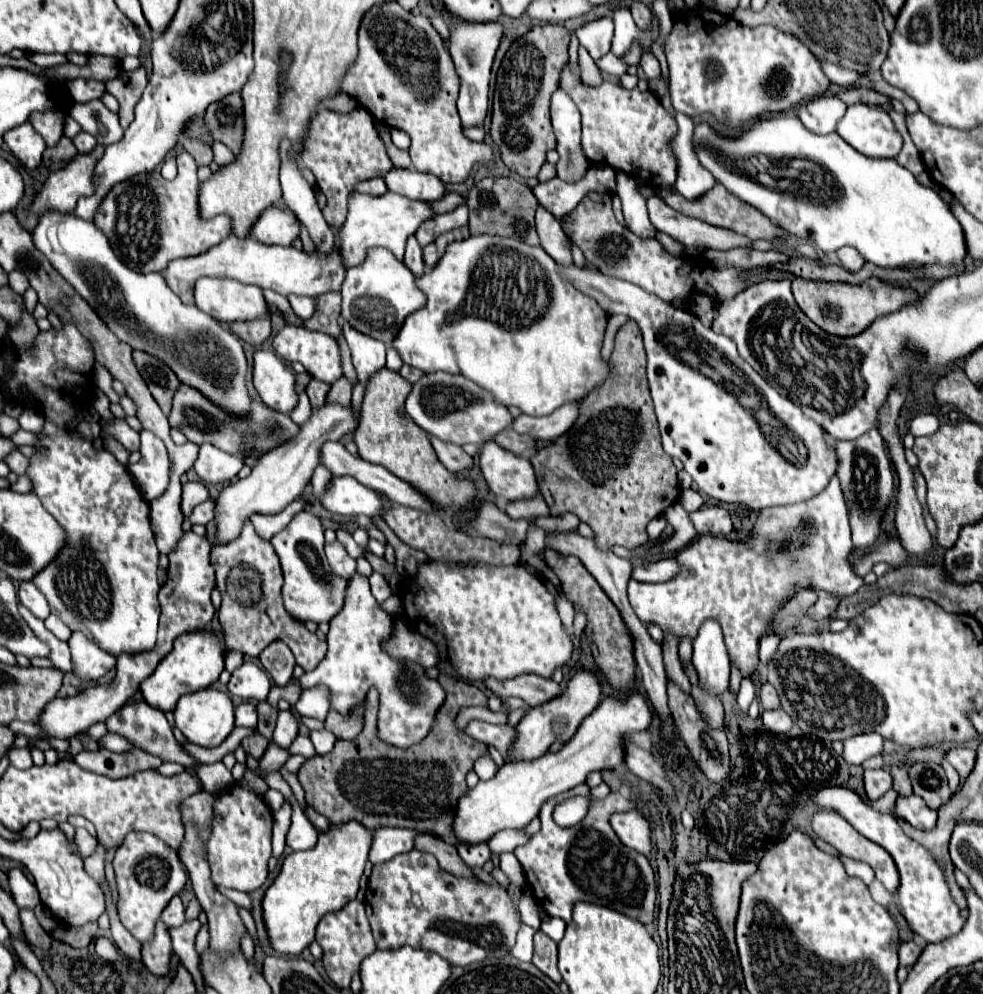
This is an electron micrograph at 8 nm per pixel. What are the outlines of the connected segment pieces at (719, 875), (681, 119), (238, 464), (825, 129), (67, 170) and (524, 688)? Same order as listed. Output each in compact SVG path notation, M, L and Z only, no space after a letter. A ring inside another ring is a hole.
M698 861L696 871L706 873L710 877L710 901L714 909L714 917L722 927L728 949L736 959L735 922L740 903L740 885L746 877L750 877L756 869L756 861Z
M678 111L674 113L674 119L678 123L678 137L674 137L674 153L678 153L678 181L674 189L688 201L696 201L712 189L714 179L710 177L710 171L702 169L700 161L694 157L694 149L690 145L694 121Z
M202 445L198 451L198 459L194 461L194 471L202 483L226 485L234 481L238 471L242 469L242 459L222 453L212 445Z
M826 95L800 105L796 111L804 127L820 135L832 133L836 129L836 123L842 119L842 113L846 113L846 105L838 101L838 97L826 97Z
M96 145L90 153L86 155L76 155L64 169L58 169L54 173L50 173L50 177L46 179L40 195L36 197L36 201L26 209L26 211L20 211L18 213L18 221L30 231L38 217L46 211L46 209L58 209L58 211L64 211L64 213L72 213L74 207L76 207L76 201L80 197L90 197L96 193L96 183L94 183L94 167L96 163L100 161L100 157L104 155L104 147L102 145Z
M524 673L514 679L504 679L504 681L496 681L492 677L486 677L482 683L486 685L486 689L490 689L500 699L518 697L528 707L542 705L560 693L558 683L554 683L552 679L544 679L540 675L534 675L534 673Z

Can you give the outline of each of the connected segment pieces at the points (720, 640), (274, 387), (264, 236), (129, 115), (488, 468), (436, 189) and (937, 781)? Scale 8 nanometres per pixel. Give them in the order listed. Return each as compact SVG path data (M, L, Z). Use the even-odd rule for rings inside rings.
M706 619L698 629L692 663L698 671L702 687L706 687L712 695L720 695L728 689L730 659L718 621Z
M256 351L254 387L266 407L290 413L298 403L296 375L274 351Z
M270 207L260 213L258 221L250 227L250 237L264 245L282 245L288 247L298 237L298 219L290 211L280 211Z
M138 67L136 71L122 71L116 79L106 83L108 93L112 93L119 104L119 122L123 129L128 129L134 121L134 107L142 97L144 87L148 85L148 75L144 67Z
M494 441L482 445L480 469L488 489L506 501L532 499L538 495L538 483L528 459L498 449Z
M390 169L384 175L386 187L392 193L398 193L408 199L420 199L426 203L442 199L446 193L444 183L438 181L438 177L430 177L428 173L418 173L416 169Z
M934 761L914 763L910 767L910 779L912 779L914 793L920 795L932 809L940 809L952 797L944 769Z

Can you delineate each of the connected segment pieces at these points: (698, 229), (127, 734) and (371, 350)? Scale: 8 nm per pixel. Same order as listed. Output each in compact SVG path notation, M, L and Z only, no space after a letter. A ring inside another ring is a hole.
M660 197L648 199L648 213L650 221L656 227L656 231L668 233L670 237L678 239L682 245L686 245L686 259L696 255L698 245L706 245L712 249L732 249L732 247L750 247L752 241L748 237L736 235L728 229L718 229L712 225L706 225L694 217L686 217L680 213L674 213Z
M146 701L124 705L120 711L116 711L112 717L108 717L104 723L106 723L106 729L110 733L122 735L132 745L136 745L136 747L140 747L140 749L144 749L144 751L148 751L152 755L158 755L164 761L174 761L174 763L180 763L184 767L196 765L196 761L188 753L184 753L184 749L180 747L180 743L174 739L172 729L170 729L164 713L160 709L156 709L156 707L150 707Z
M348 321L342 325L346 343L352 353L352 365L358 377L358 383L354 385L352 392L352 406L354 410L360 410L366 393L366 383L374 373L378 373L386 363L386 345L378 339L366 337L364 333L358 333Z

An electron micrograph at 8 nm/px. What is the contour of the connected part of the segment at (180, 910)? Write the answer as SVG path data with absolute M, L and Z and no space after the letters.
M172 897L170 905L162 911L162 921L168 927L180 927L186 919L184 919L184 905L180 901L180 897Z

